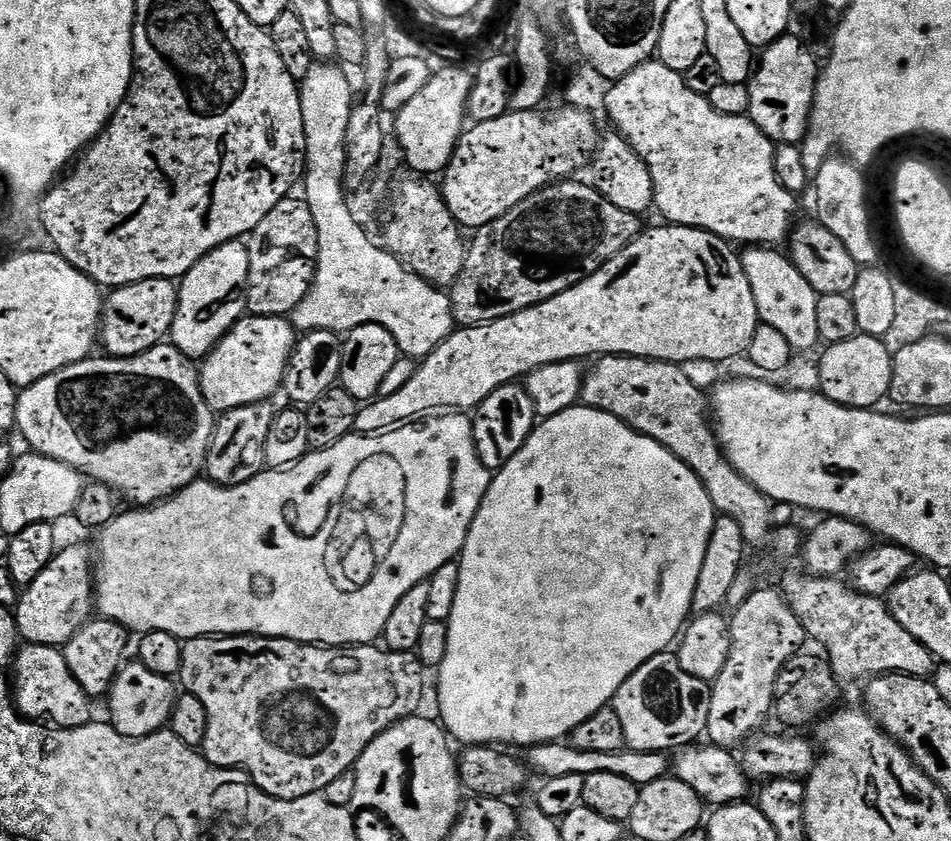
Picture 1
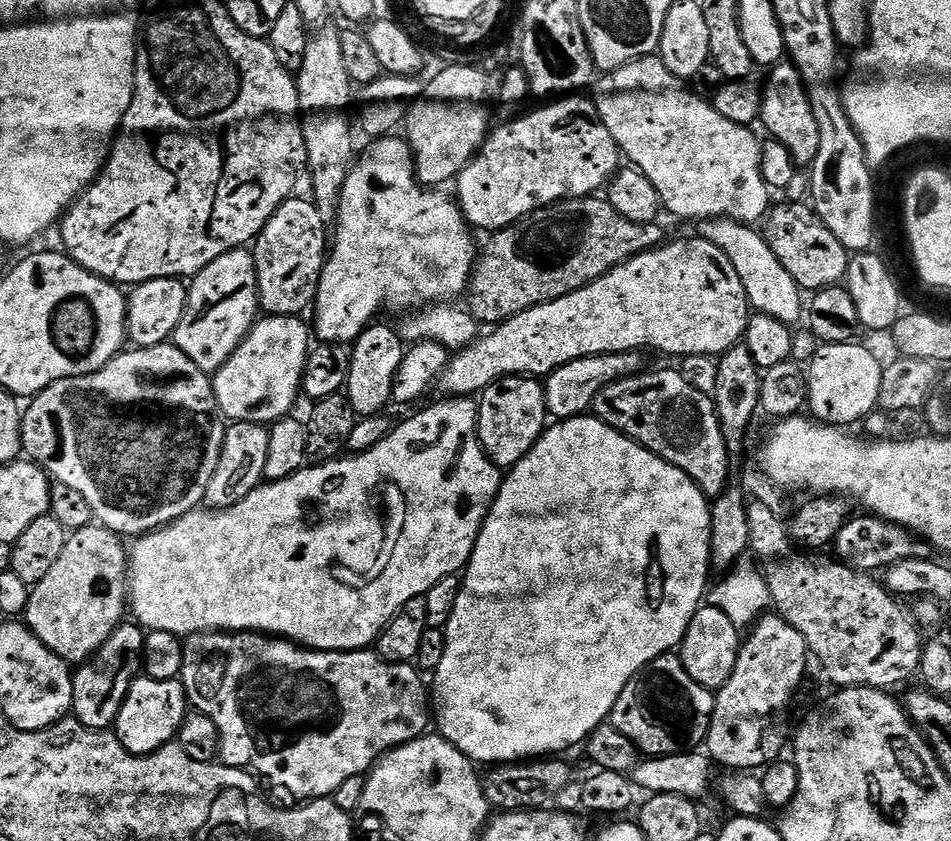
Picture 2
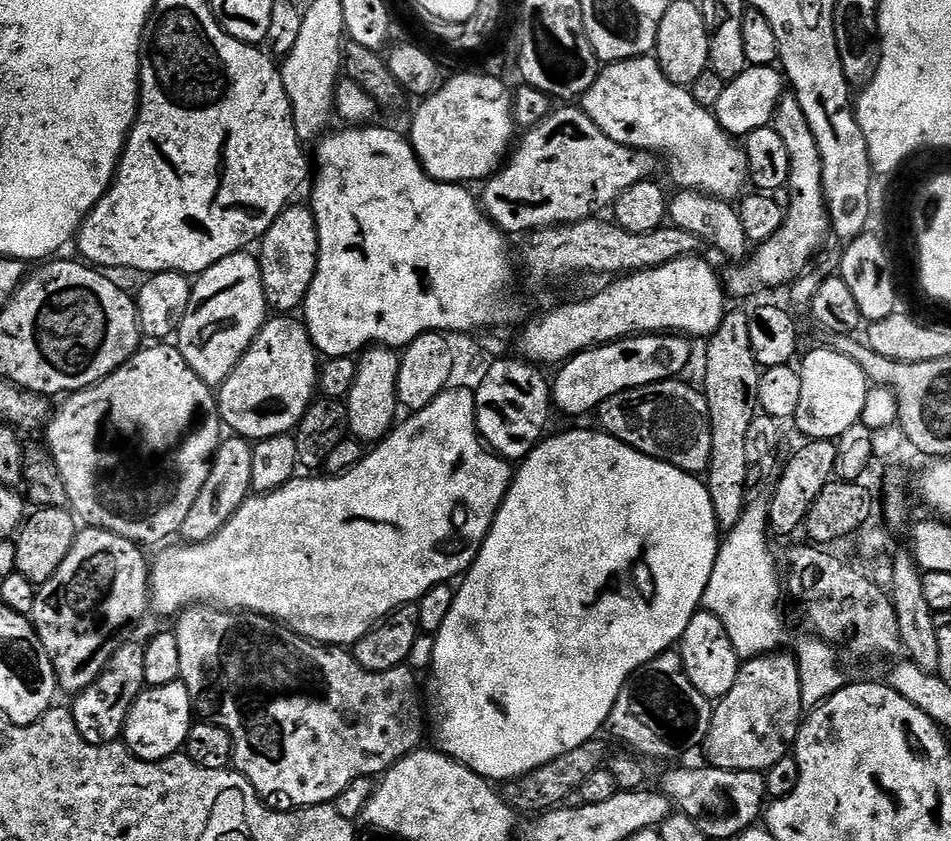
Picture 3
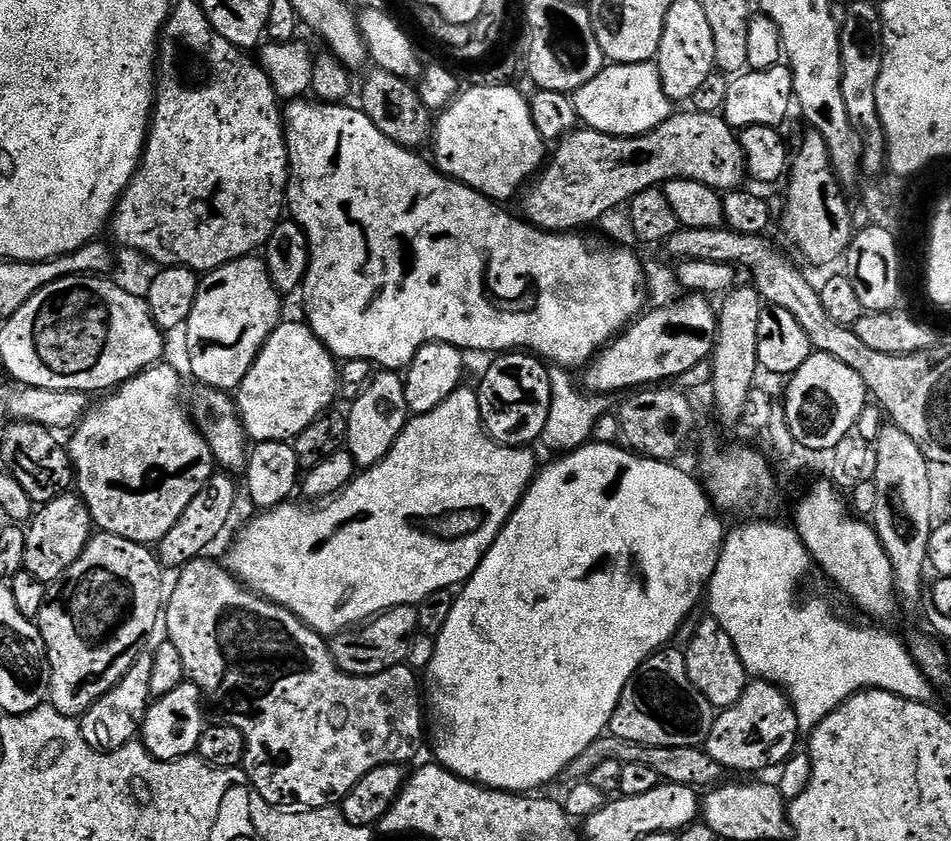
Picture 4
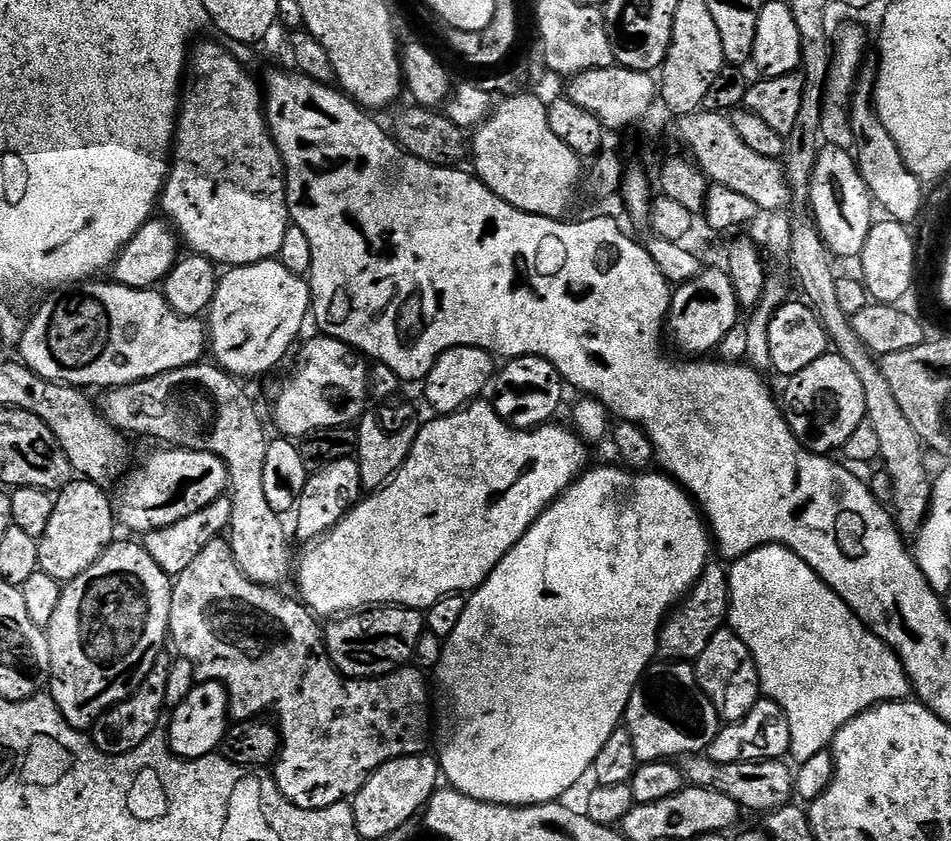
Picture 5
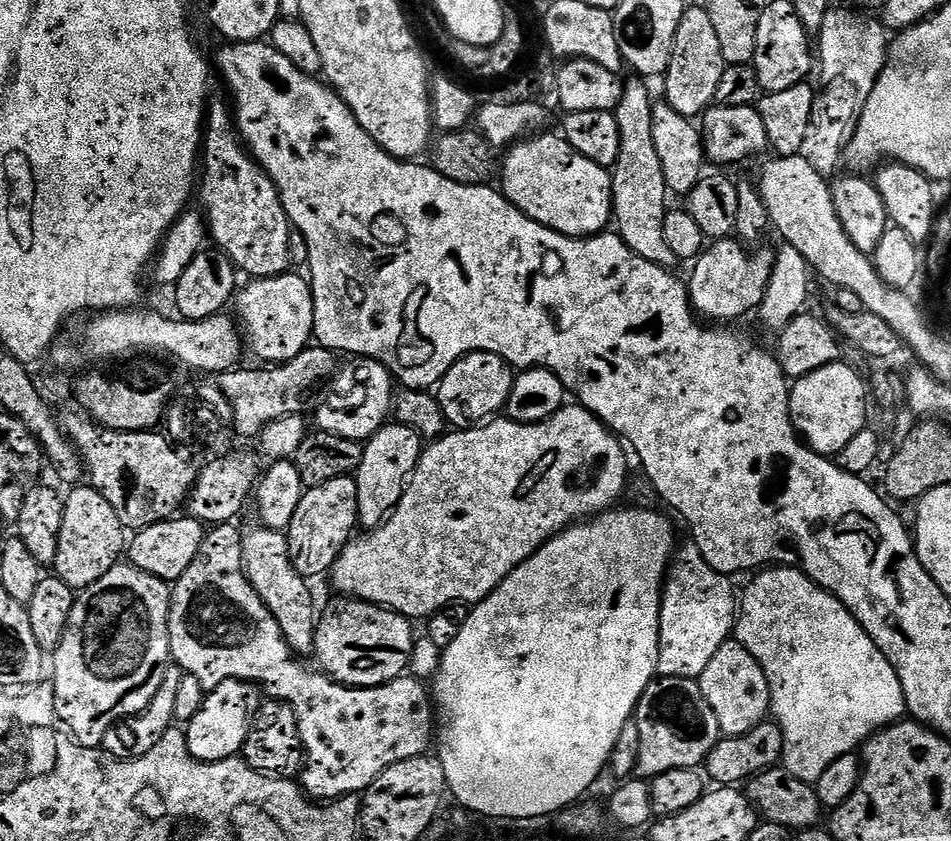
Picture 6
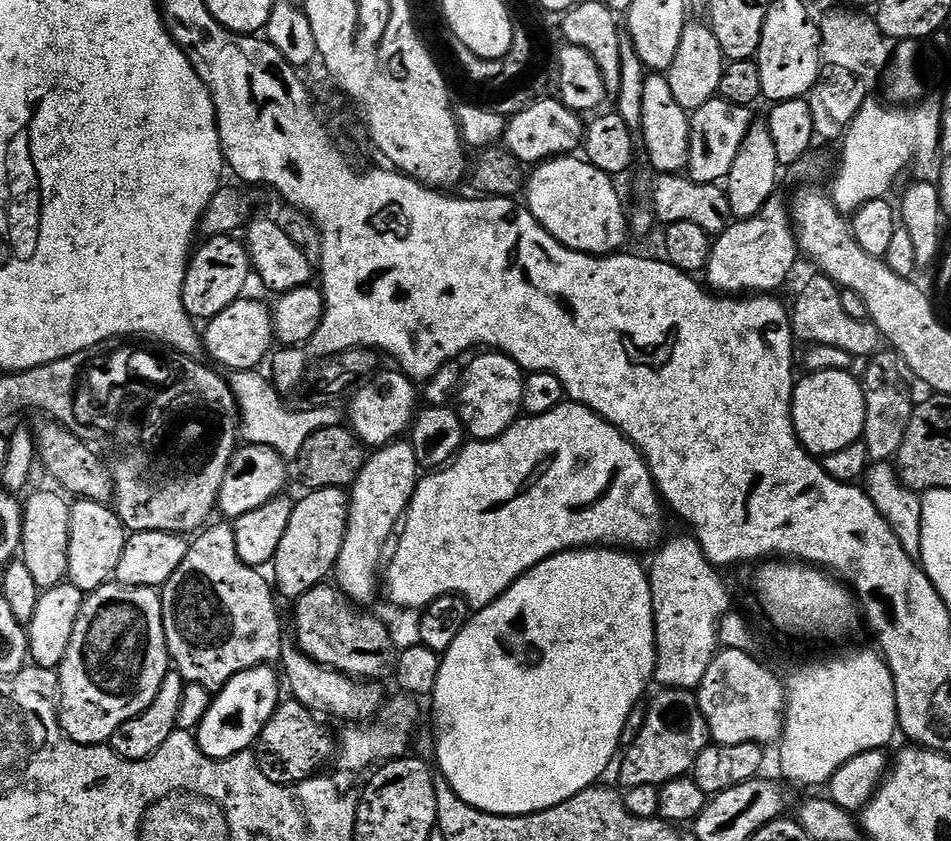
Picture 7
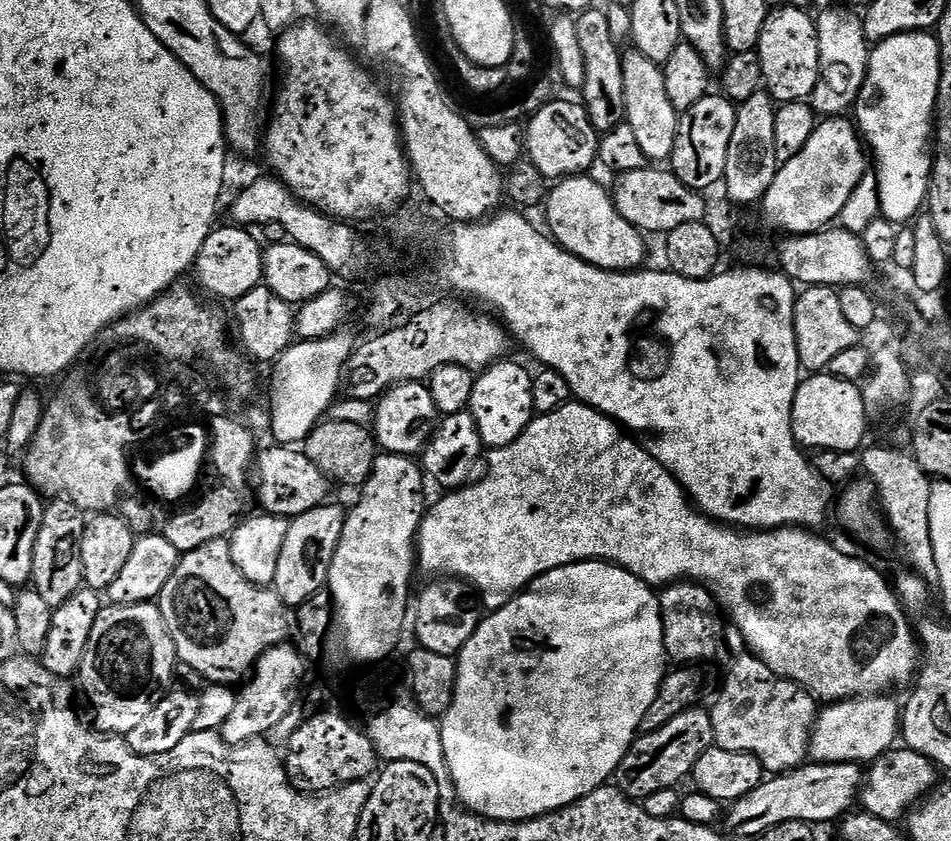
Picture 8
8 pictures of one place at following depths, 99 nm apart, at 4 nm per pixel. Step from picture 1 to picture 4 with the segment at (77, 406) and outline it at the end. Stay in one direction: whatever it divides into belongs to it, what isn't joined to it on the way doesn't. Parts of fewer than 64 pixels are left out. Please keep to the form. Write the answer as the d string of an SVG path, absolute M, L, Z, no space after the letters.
M167 362L154 364L105 395L101 399L104 401L97 408L95 405L71 433L72 441L67 441L66 447L72 460L75 487L80 487L79 499L88 507L93 525L108 532L104 534L109 537L117 536L145 546L159 545L160 539L170 534L190 502L212 479L212 452L202 446L201 429L188 421L183 396L184 384L179 374Z

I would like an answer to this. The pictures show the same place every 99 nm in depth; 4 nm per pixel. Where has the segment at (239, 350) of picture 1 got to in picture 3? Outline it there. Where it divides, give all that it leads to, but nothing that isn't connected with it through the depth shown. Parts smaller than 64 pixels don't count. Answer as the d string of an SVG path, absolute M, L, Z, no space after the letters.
M276 314L265 320L262 330L248 347L248 352L234 366L226 382L218 388L220 419L229 433L244 437L249 442L289 435L300 423L318 392L318 353L312 345L308 325L292 314Z

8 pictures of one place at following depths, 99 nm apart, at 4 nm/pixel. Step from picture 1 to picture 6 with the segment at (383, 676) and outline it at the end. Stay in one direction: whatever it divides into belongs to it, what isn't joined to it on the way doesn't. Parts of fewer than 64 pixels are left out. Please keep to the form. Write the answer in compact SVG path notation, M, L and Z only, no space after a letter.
M229 522L209 527L194 562L190 562L186 574L171 585L172 601L168 611L171 659L189 677L197 676L204 690L217 688L224 680L246 680L263 689L271 699L291 704L306 761L298 783L313 801L331 802L342 796L362 794L390 766L425 755L432 740L434 713L434 700L429 689L427 692L424 689L427 687L410 674L377 688L350 688L347 684L337 684L323 671L311 672L303 668L300 665L303 663L286 642L274 614L270 614L266 602L258 598L254 586L250 586L246 578L242 562L242 532L236 526Z

